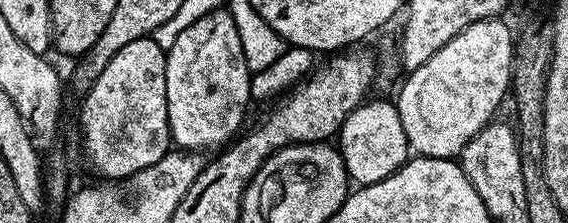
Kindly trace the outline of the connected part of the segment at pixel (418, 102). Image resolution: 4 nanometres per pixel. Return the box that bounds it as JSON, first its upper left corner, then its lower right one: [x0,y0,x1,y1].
[397,19,515,158]

